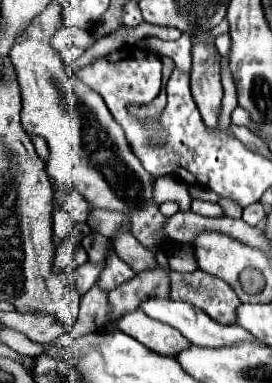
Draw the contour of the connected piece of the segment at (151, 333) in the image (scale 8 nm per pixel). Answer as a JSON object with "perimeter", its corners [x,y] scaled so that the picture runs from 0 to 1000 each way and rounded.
{"perimeter":[[[518,807],[474,812],[452,828],[438,828],[423,838],[423,854],[526,896],[540,911],[592,927],[643,927],[651,916],[695,901],[695,890],[651,859],[540,828]]]}

